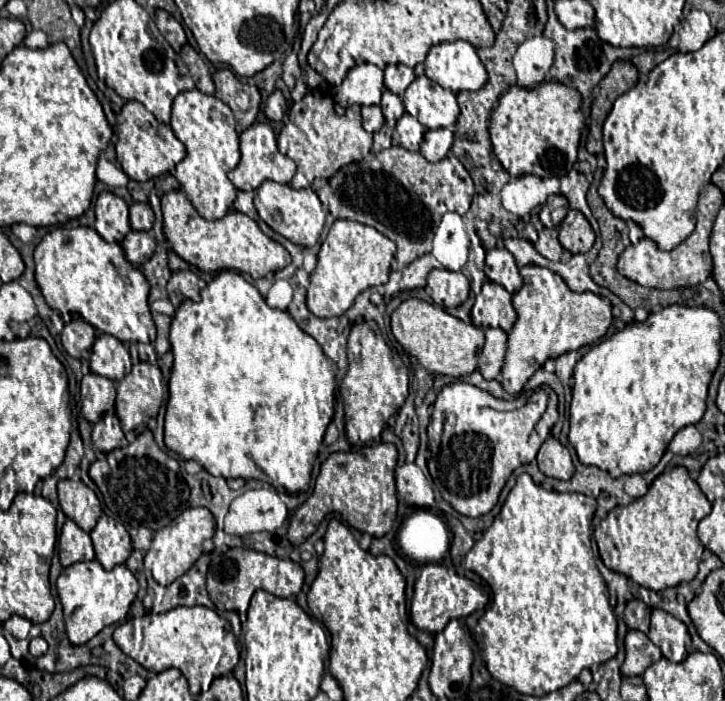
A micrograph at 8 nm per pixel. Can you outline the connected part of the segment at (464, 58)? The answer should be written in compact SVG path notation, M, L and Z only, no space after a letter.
M467 41L433 45L425 59L425 75L453 93L463 89L477 91L489 79L477 49Z

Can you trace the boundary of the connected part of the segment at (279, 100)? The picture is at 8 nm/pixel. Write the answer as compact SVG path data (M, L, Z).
M275 89L271 93L271 97L267 99L265 103L265 115L269 121L275 121L275 123L281 123L283 117L285 117L285 111L287 111L287 103L285 103L285 97L279 89Z

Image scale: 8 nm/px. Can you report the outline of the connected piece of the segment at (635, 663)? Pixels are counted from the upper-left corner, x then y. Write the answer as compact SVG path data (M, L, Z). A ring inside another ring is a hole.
M629 631L627 637L625 637L625 651L627 651L627 657L625 657L625 663L621 667L621 673L623 675L643 675L643 671L659 661L663 655L661 655L661 649L657 645L653 645L645 633L641 631Z

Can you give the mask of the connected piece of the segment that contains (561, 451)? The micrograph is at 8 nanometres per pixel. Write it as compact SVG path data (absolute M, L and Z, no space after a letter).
M549 435L547 441L541 445L541 449L537 453L537 461L539 461L539 469L547 477L571 479L575 473L567 447L563 447L553 435Z

